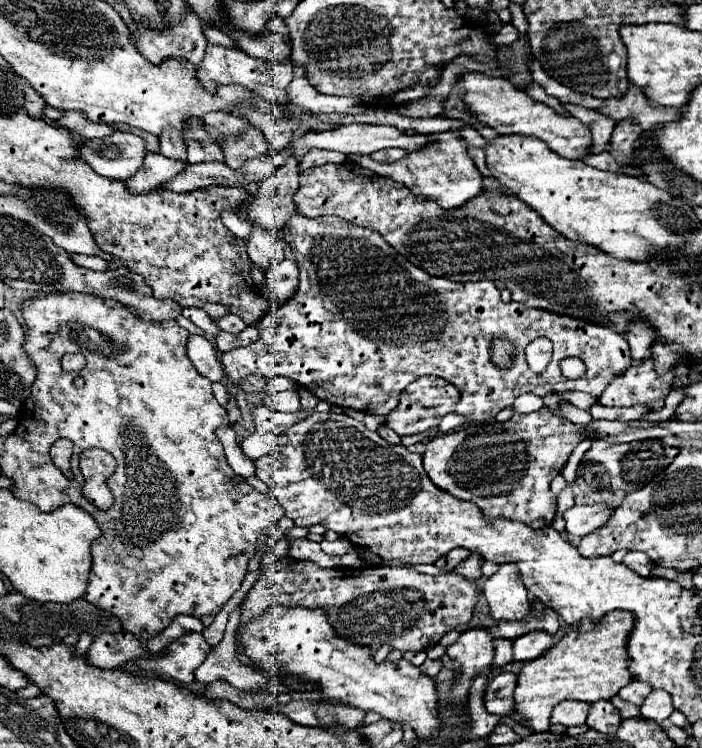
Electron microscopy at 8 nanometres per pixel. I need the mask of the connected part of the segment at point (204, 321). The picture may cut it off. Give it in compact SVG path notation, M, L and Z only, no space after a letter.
M183 308L183 316L185 318L189 318L195 326L199 326L199 328L203 328L209 336L217 336L221 330L219 330L219 326L217 324L213 324L213 320L207 316L207 312L205 310L201 310L201 308Z

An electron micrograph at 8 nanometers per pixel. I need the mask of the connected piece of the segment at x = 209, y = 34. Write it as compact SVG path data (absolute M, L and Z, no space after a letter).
M205 28L205 38L207 38L207 42L211 42L211 44L221 44L221 46L235 48L235 42L233 42L225 32L221 32L221 30L217 30L217 28Z

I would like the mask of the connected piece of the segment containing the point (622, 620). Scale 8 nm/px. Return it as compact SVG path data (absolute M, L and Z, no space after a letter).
M611 612L605 618L601 618L601 622L593 626L593 630L567 632L557 644L553 644L547 650L547 654L539 656L533 662L525 662L515 688L515 712L519 712L525 718L527 726L531 726L535 732L545 732L549 730L551 710L559 702L571 698L571 684L575 688L573 700L589 704L597 700L611 700L625 684L633 680L633 674L629 674L629 662L625 654L629 630L633 630L633 614Z

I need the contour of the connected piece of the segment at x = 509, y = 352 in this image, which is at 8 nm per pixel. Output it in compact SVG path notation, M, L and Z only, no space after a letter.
M493 342L493 364L509 368L509 362L513 360L513 344L511 342Z

